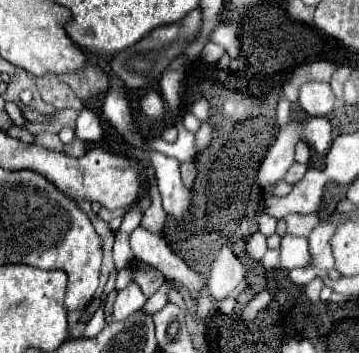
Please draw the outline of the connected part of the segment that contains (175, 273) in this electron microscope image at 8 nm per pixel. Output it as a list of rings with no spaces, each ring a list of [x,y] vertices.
[[[137,226],[129,234],[129,246],[137,260],[157,268],[159,272],[163,272],[163,276],[177,278],[191,290],[199,290],[205,284],[203,278],[199,278],[181,258],[177,258],[169,250],[167,242],[159,234],[153,234],[153,232],[145,230],[143,226]]]

